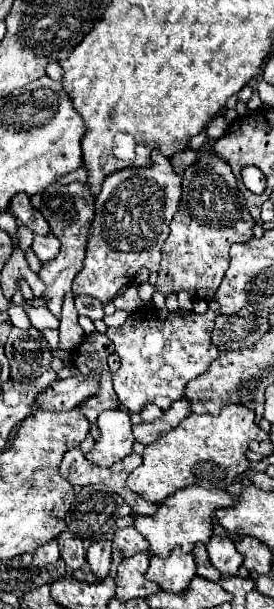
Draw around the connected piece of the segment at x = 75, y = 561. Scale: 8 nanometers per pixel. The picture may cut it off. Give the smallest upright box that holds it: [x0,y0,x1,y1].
[59,531,85,571]

